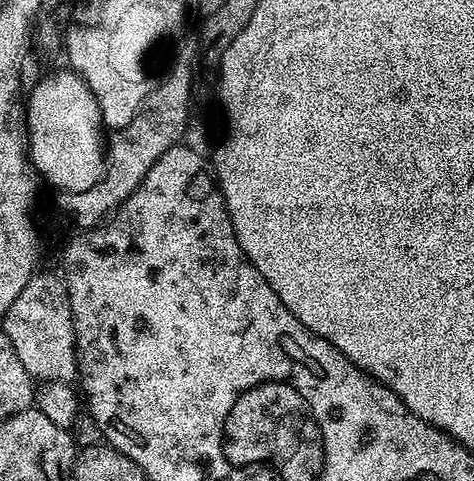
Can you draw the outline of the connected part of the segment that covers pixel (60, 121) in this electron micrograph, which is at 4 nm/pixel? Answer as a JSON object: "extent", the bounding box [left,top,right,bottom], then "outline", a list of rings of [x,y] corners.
{"extent":[27,68,105,193],"outline":[[[64,68],[42,77],[27,98],[28,157],[34,171],[62,193],[85,192],[103,178],[105,132],[100,106],[82,77]]]}

